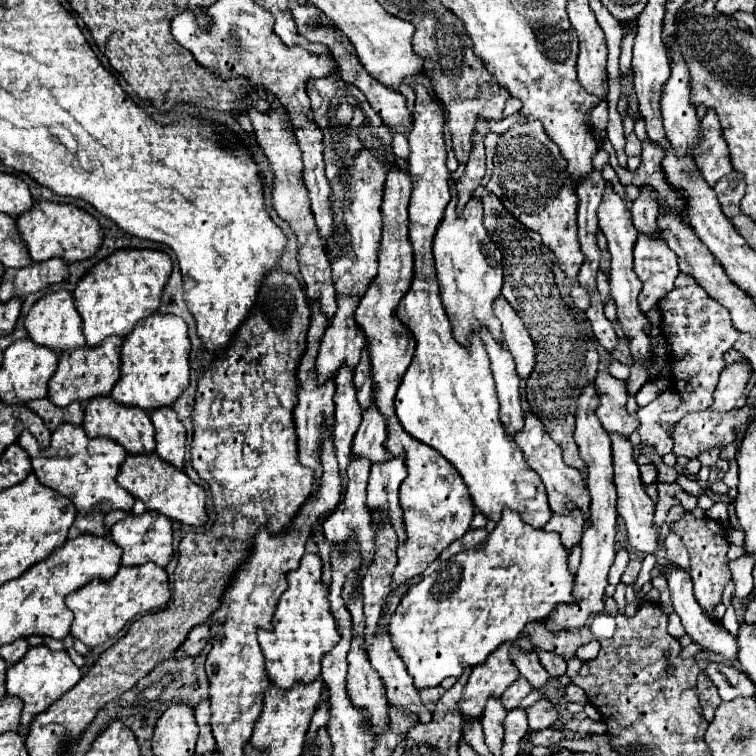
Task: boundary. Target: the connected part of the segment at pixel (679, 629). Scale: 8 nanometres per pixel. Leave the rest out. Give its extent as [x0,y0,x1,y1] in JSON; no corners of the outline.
[668,613,684,639]

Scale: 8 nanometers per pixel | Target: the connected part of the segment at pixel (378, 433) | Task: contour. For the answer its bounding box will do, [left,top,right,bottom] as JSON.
[352,403,392,463]

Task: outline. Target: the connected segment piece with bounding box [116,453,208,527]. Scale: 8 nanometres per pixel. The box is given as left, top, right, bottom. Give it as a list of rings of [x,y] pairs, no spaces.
[[[156,453],[150,455],[128,455],[120,467],[118,483],[128,489],[130,495],[140,499],[148,511],[158,511],[172,521],[180,521],[186,525],[204,525],[206,517],[206,493],[200,485],[196,485],[184,471],[176,471],[170,463],[164,463]]]

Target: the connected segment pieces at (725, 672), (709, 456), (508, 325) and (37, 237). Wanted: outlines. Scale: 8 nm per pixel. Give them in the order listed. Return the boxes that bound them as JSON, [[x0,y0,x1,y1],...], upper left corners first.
[[704,663,754,701],[698,448,721,467],[494,297,536,379],[16,201,104,265]]

